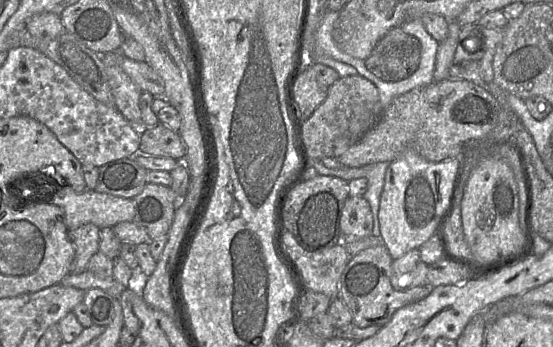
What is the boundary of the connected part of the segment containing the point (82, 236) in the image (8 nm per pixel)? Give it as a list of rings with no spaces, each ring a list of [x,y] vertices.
[[[92,223],[68,231],[68,237],[75,248],[70,273],[81,273],[86,270],[92,256],[99,251],[100,231],[101,229]]]

